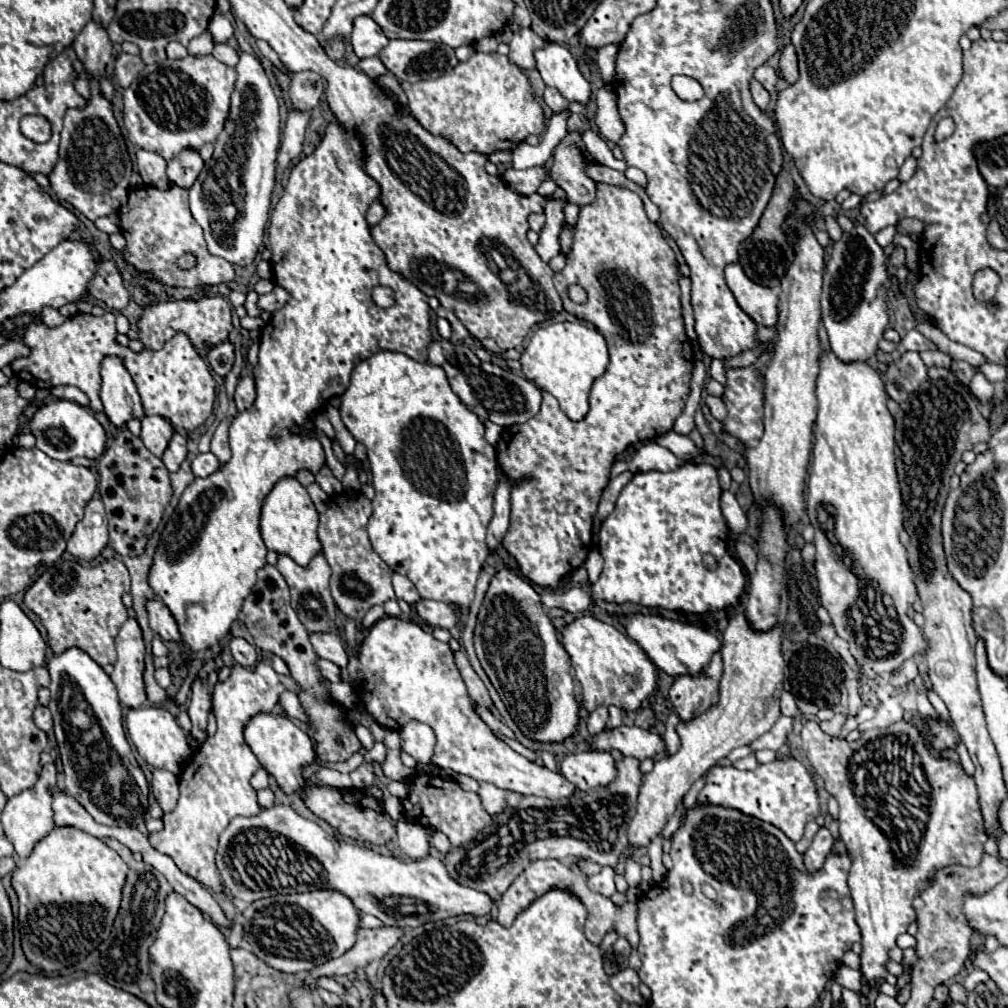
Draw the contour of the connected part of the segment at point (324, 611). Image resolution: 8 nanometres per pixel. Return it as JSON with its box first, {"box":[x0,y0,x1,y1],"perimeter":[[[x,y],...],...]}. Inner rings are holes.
{"box":[278,554,336,634],"perimeter":[[[318,554],[306,568],[298,566],[296,562],[292,562],[292,558],[288,556],[278,556],[278,566],[280,574],[286,578],[288,586],[290,586],[290,594],[292,594],[292,608],[298,614],[298,620],[304,624],[304,628],[308,630],[308,634],[322,634],[322,632],[332,632],[336,630],[336,606],[332,602],[330,596],[330,588],[328,588],[328,578],[330,578],[330,566],[324,560],[322,554]]]}

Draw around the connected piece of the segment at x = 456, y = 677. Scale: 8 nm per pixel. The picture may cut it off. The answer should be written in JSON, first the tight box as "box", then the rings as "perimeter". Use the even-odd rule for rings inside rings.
{"box":[342,616,578,800],"perimeter":[[[386,616],[368,630],[358,652],[360,656],[350,656],[350,664],[342,670],[342,680],[348,682],[356,676],[362,680],[362,702],[380,726],[400,730],[410,720],[432,726],[436,736],[432,764],[466,774],[478,782],[492,782],[504,790],[550,800],[568,798],[578,790],[560,772],[526,760],[492,734],[472,710],[472,700],[468,698],[448,644],[438,642],[418,624]]]}

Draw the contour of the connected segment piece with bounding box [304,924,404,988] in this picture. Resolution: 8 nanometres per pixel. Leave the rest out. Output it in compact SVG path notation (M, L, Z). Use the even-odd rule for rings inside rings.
M380 926L380 928L360 928L356 932L356 944L342 954L340 958L328 960L326 964L318 966L316 970L310 970L304 978L304 982L312 988L316 988L318 976L346 976L354 970L364 968L374 958L384 958L388 950L400 940L404 934L404 928L400 926Z

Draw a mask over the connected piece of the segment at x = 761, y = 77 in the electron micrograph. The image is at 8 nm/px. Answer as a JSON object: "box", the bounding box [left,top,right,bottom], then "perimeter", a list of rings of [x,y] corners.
{"box":[754,64,778,96],"perimeter":[[[768,64],[760,66],[760,68],[754,72],[754,78],[756,78],[772,96],[776,94],[776,80],[778,80],[778,76],[776,76],[776,72],[774,72],[772,66],[768,66]]]}

